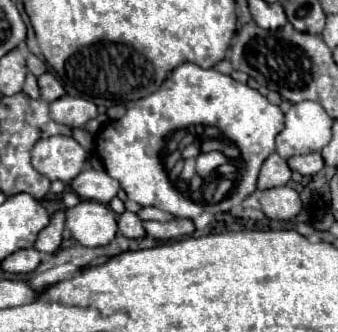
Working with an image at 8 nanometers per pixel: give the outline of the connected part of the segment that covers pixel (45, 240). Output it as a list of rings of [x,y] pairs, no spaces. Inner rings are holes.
[[[56,210],[56,212],[50,216],[48,226],[46,226],[44,230],[40,230],[38,240],[36,240],[34,248],[36,248],[36,250],[40,250],[40,252],[54,254],[54,252],[60,248],[60,242],[62,242],[62,230],[64,230],[64,222],[66,222],[64,210]]]

